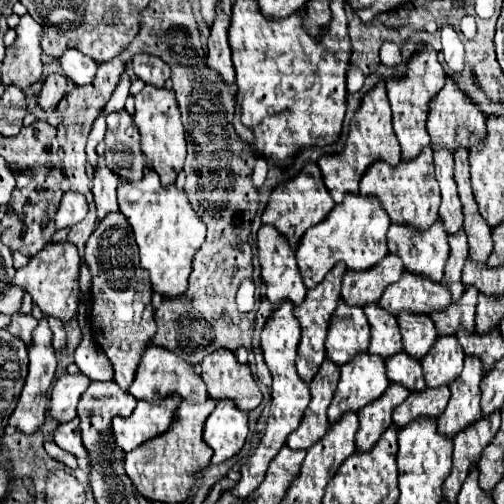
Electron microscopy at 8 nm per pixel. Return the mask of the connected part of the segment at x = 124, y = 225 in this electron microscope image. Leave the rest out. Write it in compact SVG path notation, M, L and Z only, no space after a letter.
M116 212L98 222L86 242L86 262L92 274L92 336L114 366L114 382L128 390L136 376L138 360L156 332L152 310L152 284L140 266L138 246L128 220Z

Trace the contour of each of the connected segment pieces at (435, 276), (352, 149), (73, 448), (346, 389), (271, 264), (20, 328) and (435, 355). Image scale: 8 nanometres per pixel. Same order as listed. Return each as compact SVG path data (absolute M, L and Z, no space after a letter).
M436 220L436 224L422 234L392 224L388 230L388 250L402 258L404 270L418 272L418 276L430 276L430 280L438 282L444 278L444 264L450 248L442 220Z
M382 82L364 96L362 106L354 114L352 124L350 124L348 144L346 144L344 152L334 154L334 156L322 156L318 162L320 172L322 172L322 180L324 180L326 188L330 188L334 202L342 200L342 196L346 192L356 192L364 172L374 162L386 162L386 164L398 164L400 162L400 144L398 144L394 130L392 130L392 112L390 112L386 88Z
M78 418L66 424L58 424L58 428L54 430L54 442L58 444L58 448L78 458L78 468L88 468L88 452L82 448L82 438L78 432Z
M358 354L352 362L340 368L340 374L338 390L328 408L330 424L336 424L346 412L358 412L388 388L386 368L380 356Z
M264 224L258 232L258 260L262 266L262 282L266 284L266 298L272 304L272 310L278 310L278 306L286 300L290 300L294 306L302 304L304 296L306 296L306 288L302 282L302 276L298 272L298 264L294 258L294 252L290 250L286 238L282 234L276 232L276 228L270 228L268 224Z
M12 314L12 324L8 326L8 332L16 338L20 338L26 348L30 348L30 336L32 336L32 330L36 328L38 320L32 318L32 316L20 316L20 314Z
M440 336L432 346L432 350L426 354L426 358L422 360L426 386L442 386L442 384L450 386L460 376L462 364L464 352L456 336Z

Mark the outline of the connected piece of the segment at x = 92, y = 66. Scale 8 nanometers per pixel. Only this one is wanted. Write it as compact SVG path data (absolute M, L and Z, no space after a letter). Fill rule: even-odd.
M70 48L60 56L60 64L68 78L72 78L74 84L86 86L90 80L94 80L94 72L98 68L98 62L90 60L90 56L84 56L82 52Z

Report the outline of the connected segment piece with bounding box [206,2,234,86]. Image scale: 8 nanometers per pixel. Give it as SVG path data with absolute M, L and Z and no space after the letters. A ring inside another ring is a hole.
M218 2L218 16L216 16L216 22L214 22L212 30L210 30L206 66L210 66L210 70L218 72L220 78L222 78L228 86L234 84L234 68L232 68L230 44L228 44L228 16L224 14L220 2Z

